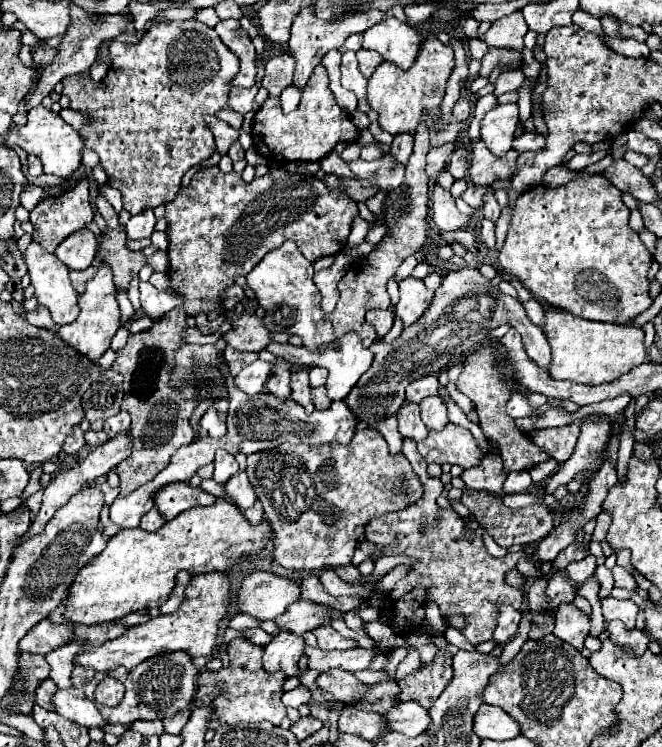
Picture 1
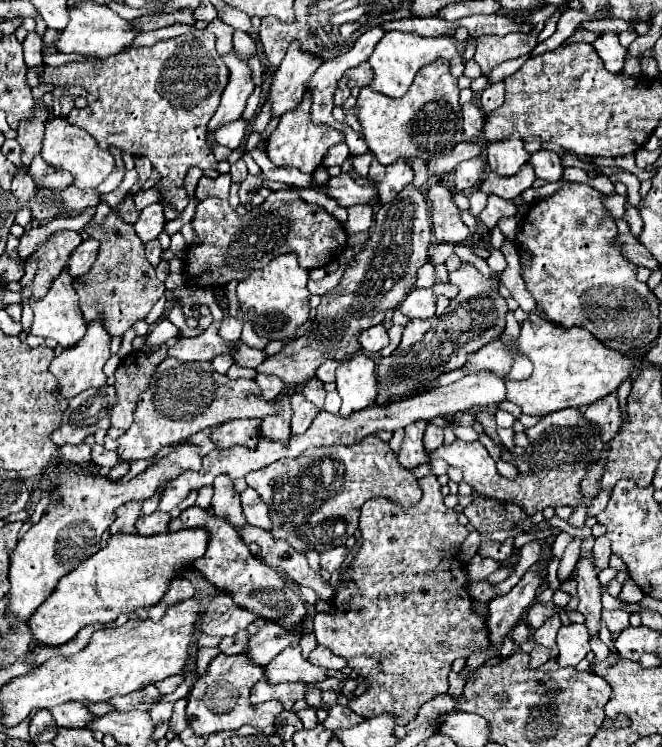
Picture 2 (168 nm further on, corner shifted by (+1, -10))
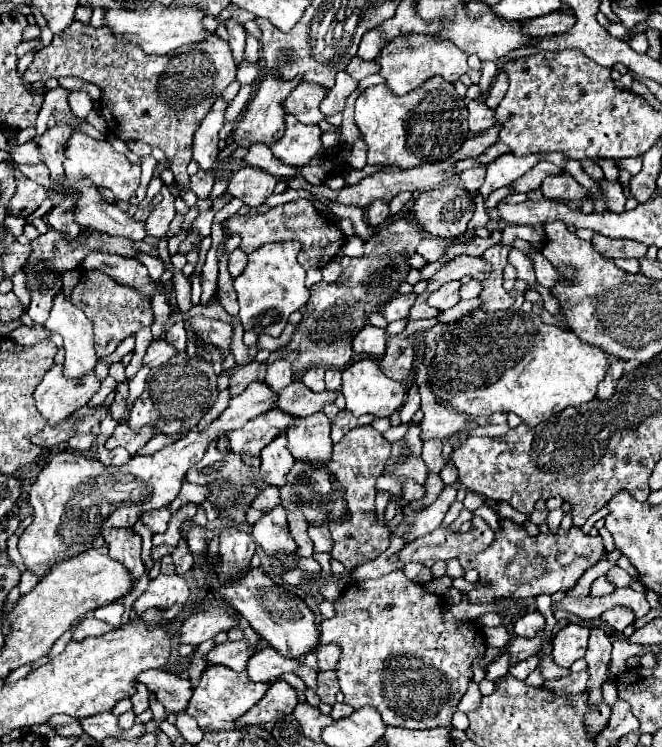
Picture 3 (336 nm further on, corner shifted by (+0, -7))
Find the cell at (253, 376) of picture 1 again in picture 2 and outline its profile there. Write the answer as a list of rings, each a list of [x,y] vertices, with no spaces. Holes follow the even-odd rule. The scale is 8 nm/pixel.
[[[260,374],[260,376],[256,376],[256,382],[258,382],[260,390],[262,390],[262,396],[268,398],[268,400],[276,400],[284,390],[284,382],[278,376]]]

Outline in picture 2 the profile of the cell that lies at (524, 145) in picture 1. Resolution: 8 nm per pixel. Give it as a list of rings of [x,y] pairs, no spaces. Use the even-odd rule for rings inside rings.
[[[550,150],[536,152],[536,154],[532,154],[530,164],[534,166],[536,176],[540,180],[544,180],[544,182],[558,182],[558,180],[562,180],[564,166],[562,166],[562,160],[560,160],[560,156],[556,152],[550,152]]]

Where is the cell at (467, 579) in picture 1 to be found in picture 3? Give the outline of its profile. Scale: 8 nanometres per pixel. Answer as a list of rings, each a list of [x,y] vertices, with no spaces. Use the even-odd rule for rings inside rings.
[[[395,569],[383,579],[355,581],[335,601],[335,617],[319,623],[319,643],[335,643],[341,647],[337,663],[337,677],[341,693],[347,705],[361,709],[365,705],[375,707],[385,725],[431,729],[437,725],[451,725],[451,717],[459,699],[467,691],[467,683],[473,677],[471,663],[485,653],[485,637],[473,621],[445,621],[443,609],[449,603],[445,597],[427,591],[421,583],[409,581],[403,569]]]

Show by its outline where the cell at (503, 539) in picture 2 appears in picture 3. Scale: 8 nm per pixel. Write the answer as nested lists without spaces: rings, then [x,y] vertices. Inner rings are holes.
[[[471,519],[471,531],[467,533],[453,533],[449,527],[437,527],[431,535],[425,535],[399,551],[403,561],[437,561],[437,559],[455,559],[463,553],[479,553],[485,551],[493,539],[495,531],[481,519]]]

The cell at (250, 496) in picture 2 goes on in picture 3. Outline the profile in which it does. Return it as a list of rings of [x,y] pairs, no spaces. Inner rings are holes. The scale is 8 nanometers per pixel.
[[[277,505],[273,509],[265,509],[263,517],[251,527],[251,535],[255,543],[267,553],[295,553],[297,545],[289,535],[289,523],[287,523],[287,511]]]

